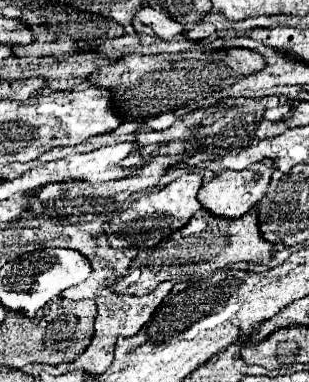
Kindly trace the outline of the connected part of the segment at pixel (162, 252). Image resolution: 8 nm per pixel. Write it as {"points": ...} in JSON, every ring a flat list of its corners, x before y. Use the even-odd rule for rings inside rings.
{"points":[[253,208,249,214,237,220,229,218,217,218,205,210,195,212,191,224,185,228,173,232,173,236,161,240,155,248,147,248,143,252,137,252,137,256,131,260,129,270,125,276,121,276,117,282,113,282,109,288,117,294,149,294,157,284,169,280,169,278,181,278,193,272,215,272,225,268,233,262,251,262,251,264,267,264,273,256,273,244,261,238,259,226,257,226,257,210],[189,228,189,236,185,236,185,230]]}

